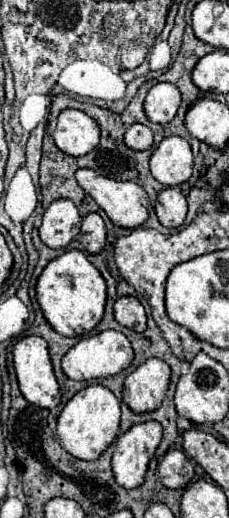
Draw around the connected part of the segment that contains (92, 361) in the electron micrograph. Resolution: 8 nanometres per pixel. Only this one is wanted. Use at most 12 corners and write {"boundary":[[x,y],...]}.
{"boundary":[[123,332],[79,340],[61,360],[71,380],[125,370],[133,348]]}

